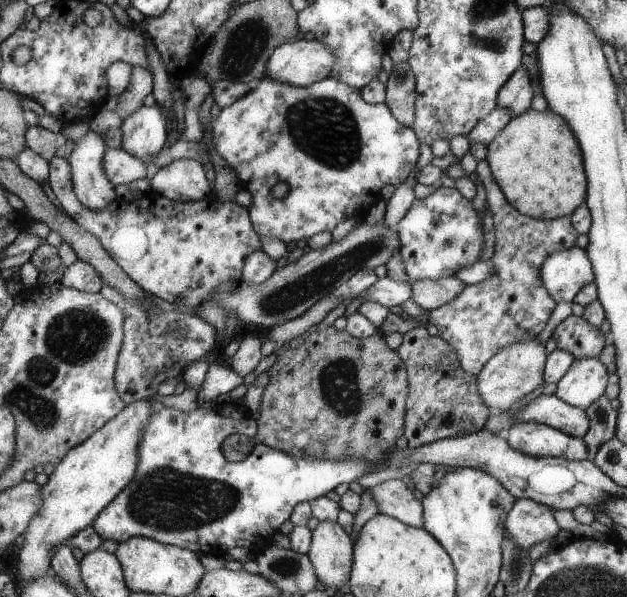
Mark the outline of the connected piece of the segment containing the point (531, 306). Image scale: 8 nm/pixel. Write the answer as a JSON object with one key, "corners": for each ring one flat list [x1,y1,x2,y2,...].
{"corners":[[485,159,477,162,473,176,484,186,487,208,494,222,496,241,490,258,494,274,486,276,482,282,466,285,452,301,428,312,428,322,437,328,438,336,454,348,460,368,477,377,492,354,516,340,534,338,542,331,555,304,538,278,540,264,548,254,574,247,578,234,569,216,536,219,516,211,504,198]]}

